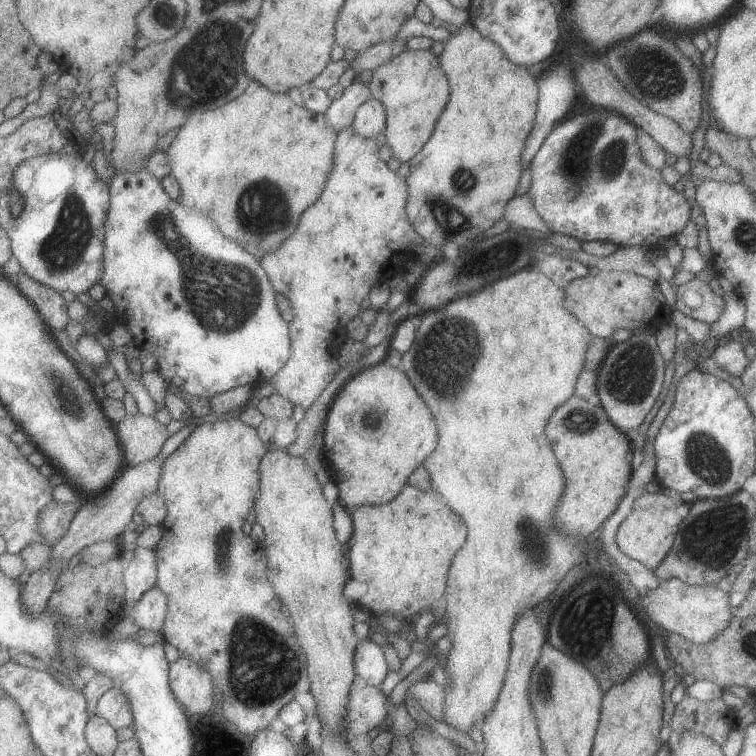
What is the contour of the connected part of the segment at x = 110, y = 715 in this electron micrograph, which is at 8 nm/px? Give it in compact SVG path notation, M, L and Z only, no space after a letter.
M114 686L104 693L98 704L97 714L108 719L117 729L136 728L137 722L130 697L120 688Z

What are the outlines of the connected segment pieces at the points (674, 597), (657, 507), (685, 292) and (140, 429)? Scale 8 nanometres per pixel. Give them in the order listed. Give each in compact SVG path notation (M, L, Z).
M678 579L659 581L658 588L644 596L644 608L654 622L668 633L676 633L692 643L706 644L730 624L734 618L729 603L730 585L720 582L714 585L687 585Z
M644 492L634 501L630 514L618 527L618 547L627 557L654 570L666 558L669 550L674 548L673 542L682 521L683 518L676 513L676 506L669 496Z
M692 279L678 287L676 294L676 309L684 316L714 324L724 312L725 300L714 293L708 282L702 279Z
M128 414L124 421L116 424L116 430L125 450L127 468L157 459L170 440L168 426L156 415Z

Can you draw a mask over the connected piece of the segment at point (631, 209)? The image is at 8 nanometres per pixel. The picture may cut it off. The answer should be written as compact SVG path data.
M592 110L556 125L544 139L532 160L529 193L535 209L551 228L582 242L606 241L618 247L646 247L658 250L660 240L675 238L692 220L693 209L684 196L668 185L659 170L648 166L639 152L637 126L612 111Z

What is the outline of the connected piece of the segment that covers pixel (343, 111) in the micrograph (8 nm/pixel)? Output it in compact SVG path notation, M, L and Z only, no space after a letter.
M356 81L346 89L345 95L333 101L333 105L327 112L334 128L341 130L355 124L358 109L370 99L374 98L371 84Z

